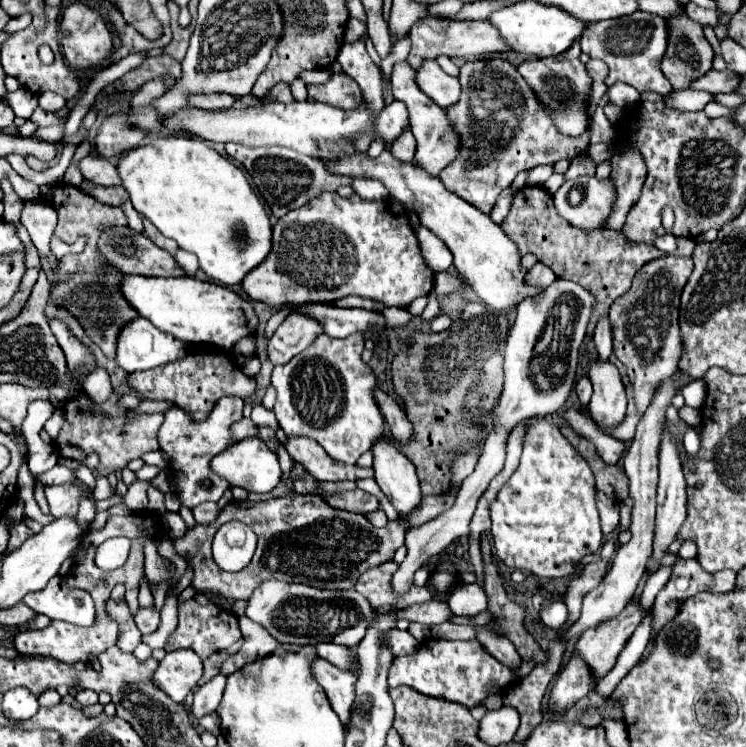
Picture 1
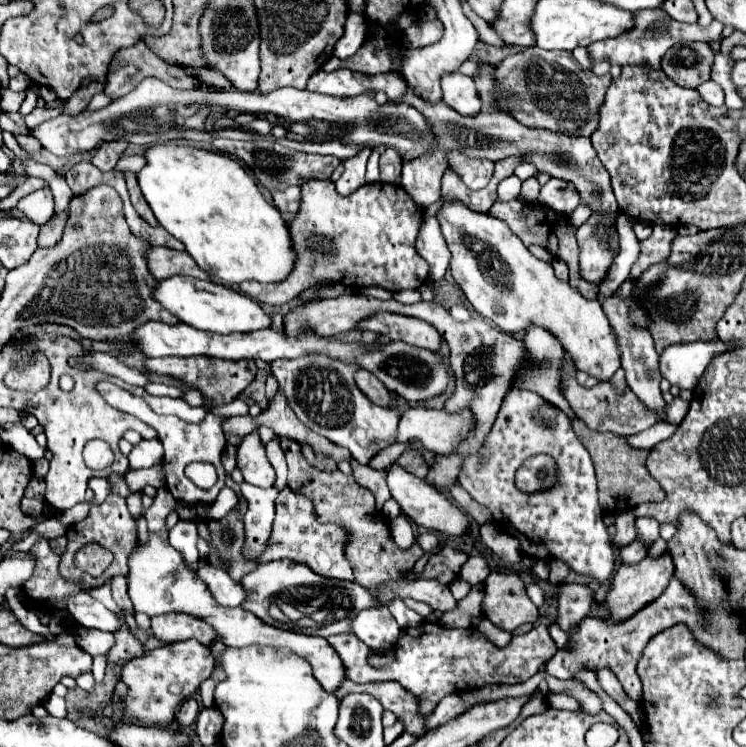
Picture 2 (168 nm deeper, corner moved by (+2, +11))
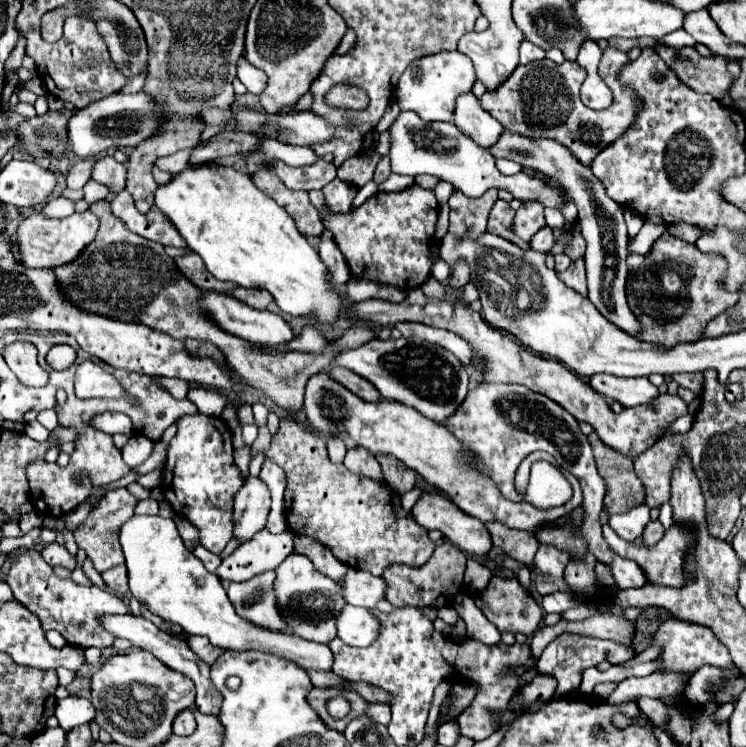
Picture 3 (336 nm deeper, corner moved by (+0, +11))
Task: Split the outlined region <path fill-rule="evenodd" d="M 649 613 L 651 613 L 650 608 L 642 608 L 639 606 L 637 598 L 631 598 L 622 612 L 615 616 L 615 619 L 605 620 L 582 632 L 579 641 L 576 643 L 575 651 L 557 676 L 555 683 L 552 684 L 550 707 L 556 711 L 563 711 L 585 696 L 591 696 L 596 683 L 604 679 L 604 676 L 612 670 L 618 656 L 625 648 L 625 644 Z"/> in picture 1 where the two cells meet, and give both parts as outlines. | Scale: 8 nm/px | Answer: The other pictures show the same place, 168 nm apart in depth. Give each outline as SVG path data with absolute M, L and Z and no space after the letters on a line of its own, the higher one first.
M631 598L622 612L618 616L615 616L615 619L605 620L580 634L581 636L576 643L575 650L587 661L589 669L592 669L596 683L604 679L604 676L612 670L617 662L618 656L621 655L623 648L625 648L625 644L627 644L629 638L631 638L637 627L640 626L641 622L649 613L651 613L650 608L642 608L639 606L639 600L637 598Z
M575 650L552 686L550 707L563 711L585 696L591 696L596 687L596 680L587 661Z

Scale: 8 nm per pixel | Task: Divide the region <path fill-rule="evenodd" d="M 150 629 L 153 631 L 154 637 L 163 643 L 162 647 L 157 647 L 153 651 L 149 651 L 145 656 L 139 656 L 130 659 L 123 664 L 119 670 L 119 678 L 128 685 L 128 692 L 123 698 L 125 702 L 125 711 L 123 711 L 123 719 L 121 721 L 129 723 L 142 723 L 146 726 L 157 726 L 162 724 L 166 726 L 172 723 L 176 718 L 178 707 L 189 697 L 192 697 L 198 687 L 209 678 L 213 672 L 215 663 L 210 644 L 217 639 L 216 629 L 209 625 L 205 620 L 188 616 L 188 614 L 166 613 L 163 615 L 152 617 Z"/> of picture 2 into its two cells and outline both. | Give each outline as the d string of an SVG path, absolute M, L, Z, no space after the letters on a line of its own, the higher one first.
M182 612L155 616L150 622L154 637L163 644L195 638L199 643L210 646L217 639L214 626Z
M195 638L163 644L145 656L130 659L121 666L118 674L120 680L128 685L128 692L122 700L125 711L121 721L146 726L172 723L180 704L192 697L201 683L211 676L216 662L210 646L199 643Z

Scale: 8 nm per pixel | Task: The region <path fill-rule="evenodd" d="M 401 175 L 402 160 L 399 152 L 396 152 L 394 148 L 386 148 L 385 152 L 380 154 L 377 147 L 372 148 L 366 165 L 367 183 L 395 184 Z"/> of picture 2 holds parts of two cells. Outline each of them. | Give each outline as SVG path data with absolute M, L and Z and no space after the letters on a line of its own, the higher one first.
M377 147L372 148L371 154L369 155L369 160L367 160L366 165L366 182L367 183L377 183L380 182L380 152Z
M386 148L385 152L380 154L380 182L397 183L397 179L402 175L402 160L399 152L394 148Z

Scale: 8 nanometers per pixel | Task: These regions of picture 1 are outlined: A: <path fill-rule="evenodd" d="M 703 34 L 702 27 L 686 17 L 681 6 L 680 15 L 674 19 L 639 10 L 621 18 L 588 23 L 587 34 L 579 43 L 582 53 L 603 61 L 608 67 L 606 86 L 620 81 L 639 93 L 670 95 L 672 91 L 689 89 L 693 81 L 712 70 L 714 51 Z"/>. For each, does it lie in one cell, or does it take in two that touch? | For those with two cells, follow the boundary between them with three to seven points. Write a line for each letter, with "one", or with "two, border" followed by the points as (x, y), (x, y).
A: two, border (667, 19), (668, 40), (663, 59), (660, 62), (660, 70), (674, 90)

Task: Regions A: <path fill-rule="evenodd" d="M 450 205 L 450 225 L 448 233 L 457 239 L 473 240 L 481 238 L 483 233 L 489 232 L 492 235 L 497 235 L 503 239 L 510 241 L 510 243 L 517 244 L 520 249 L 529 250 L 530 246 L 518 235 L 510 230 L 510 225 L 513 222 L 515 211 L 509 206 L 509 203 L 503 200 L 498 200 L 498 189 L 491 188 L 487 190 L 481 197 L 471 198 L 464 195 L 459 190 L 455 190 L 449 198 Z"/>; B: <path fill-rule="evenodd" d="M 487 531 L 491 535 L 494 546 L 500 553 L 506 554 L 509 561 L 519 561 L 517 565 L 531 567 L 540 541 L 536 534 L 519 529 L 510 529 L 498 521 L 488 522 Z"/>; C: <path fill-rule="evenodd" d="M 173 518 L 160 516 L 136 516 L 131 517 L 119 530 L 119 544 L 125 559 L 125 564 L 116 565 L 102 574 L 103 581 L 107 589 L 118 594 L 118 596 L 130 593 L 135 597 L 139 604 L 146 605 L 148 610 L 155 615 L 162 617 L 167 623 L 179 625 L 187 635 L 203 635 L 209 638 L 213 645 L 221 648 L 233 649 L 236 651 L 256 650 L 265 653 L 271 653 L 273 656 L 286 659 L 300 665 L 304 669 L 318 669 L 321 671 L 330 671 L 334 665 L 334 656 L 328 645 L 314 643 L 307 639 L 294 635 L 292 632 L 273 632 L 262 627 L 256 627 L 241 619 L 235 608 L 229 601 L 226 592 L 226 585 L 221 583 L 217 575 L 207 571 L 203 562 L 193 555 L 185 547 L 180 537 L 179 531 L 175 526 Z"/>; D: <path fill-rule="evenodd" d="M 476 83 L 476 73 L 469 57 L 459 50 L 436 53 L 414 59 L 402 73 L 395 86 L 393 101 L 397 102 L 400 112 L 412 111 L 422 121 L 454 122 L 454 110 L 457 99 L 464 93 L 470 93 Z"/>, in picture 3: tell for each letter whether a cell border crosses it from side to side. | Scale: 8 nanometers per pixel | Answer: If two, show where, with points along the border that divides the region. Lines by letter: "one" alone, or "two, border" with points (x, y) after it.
A: two, border (497, 199), (490, 208), (486, 231)
B: one
C: two, border (125, 564), (127, 586), (130, 592)
D: one

